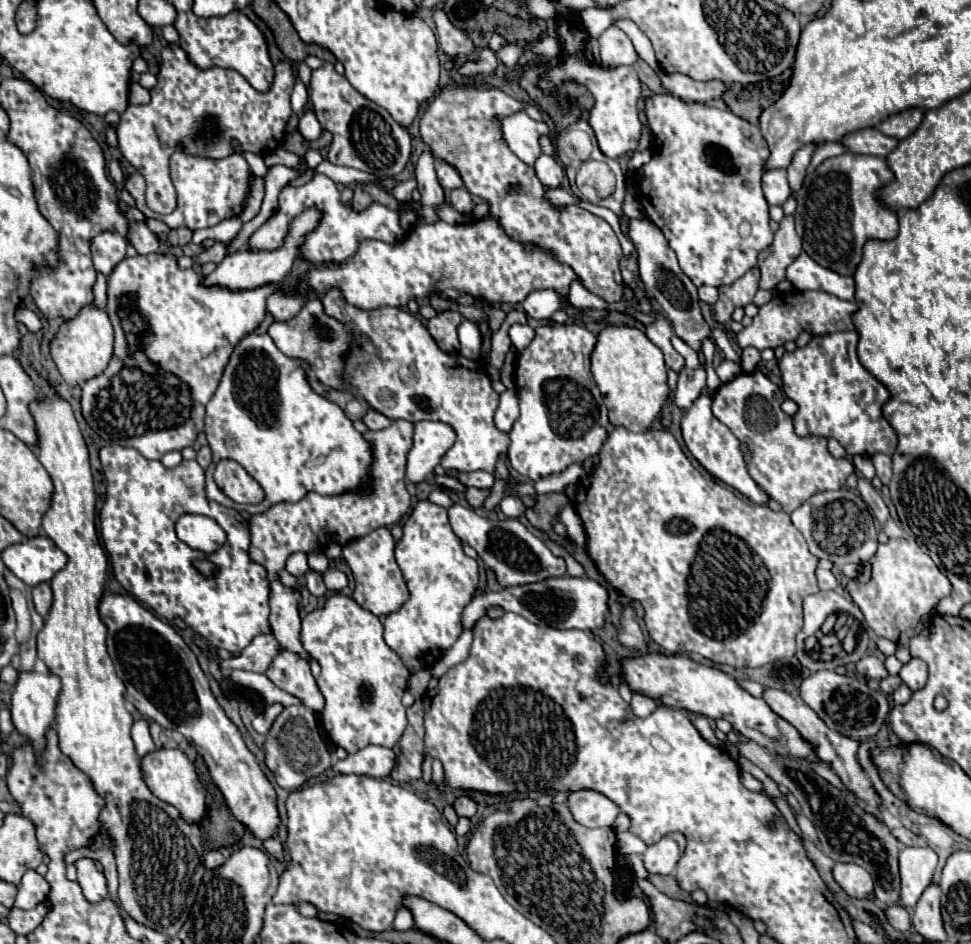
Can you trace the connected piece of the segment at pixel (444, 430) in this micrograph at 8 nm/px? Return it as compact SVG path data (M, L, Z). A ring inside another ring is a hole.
M417 421L413 431L413 447L407 453L407 479L411 483L425 481L453 443L455 431L449 425Z

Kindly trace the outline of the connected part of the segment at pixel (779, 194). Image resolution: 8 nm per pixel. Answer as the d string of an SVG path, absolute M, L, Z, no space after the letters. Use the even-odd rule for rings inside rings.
M769 169L763 173L763 193L769 205L783 205L791 195L785 169Z

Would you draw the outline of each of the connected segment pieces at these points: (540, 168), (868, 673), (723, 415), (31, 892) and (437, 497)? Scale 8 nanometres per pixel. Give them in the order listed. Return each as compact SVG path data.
M541 155L535 161L535 173L545 187L559 187L563 183L563 177L565 177L561 163L551 155Z
M863 657L863 659L857 663L857 671L859 671L863 677L877 679L877 681L881 681L883 677L887 677L887 669L885 669L883 661L879 661L877 657Z
M761 371L741 373L717 389L713 397L713 415L725 423L739 441L747 443L753 455L747 471L755 483L763 487L785 513L791 513L815 493L845 487L847 477L855 469L851 461L831 457L825 437L799 437L793 429L793 419L781 411L783 399L781 389Z
M27 871L19 883L15 907L17 909L33 909L41 901L47 899L49 891L51 891L51 887L43 875L39 875L37 871Z
M435 489L435 491L429 495L429 501L437 503L437 505L441 505L441 507L445 507L445 509L449 509L449 507L453 505L453 499L449 497L449 493L447 493L445 489Z

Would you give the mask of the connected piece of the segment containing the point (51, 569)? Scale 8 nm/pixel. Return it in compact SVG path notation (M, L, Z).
M47 535L23 539L21 543L7 547L1 553L1 559L23 583L31 587L51 581L67 563L67 555Z

